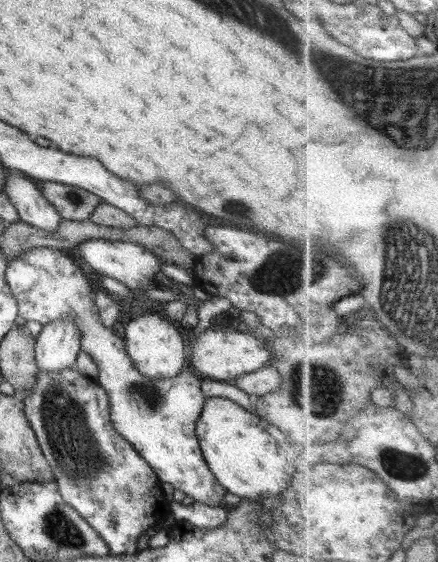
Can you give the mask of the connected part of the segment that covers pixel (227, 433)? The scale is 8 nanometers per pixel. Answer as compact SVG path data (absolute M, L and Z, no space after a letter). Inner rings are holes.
M219 397L206 398L201 416L195 422L195 432L203 458L219 484L227 492L241 498L255 500L261 504L272 501L290 485L299 469L297 443L277 426L235 404L233 400Z

